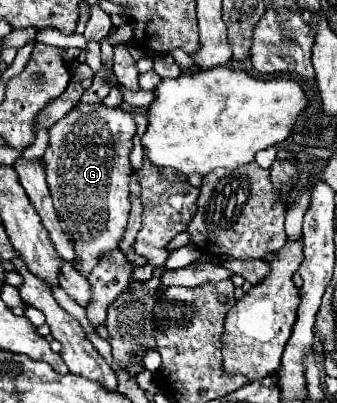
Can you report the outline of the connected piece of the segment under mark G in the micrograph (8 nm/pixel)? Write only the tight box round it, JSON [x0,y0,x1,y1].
[43,103,135,277]

